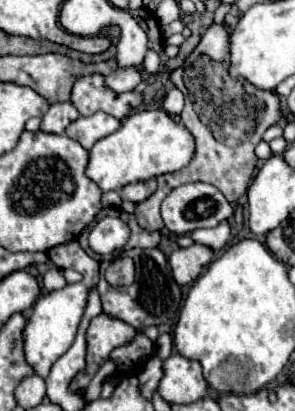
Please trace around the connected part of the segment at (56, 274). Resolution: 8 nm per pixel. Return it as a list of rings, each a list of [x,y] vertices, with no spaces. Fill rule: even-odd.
[[[51,268],[51,270],[47,270],[45,272],[45,276],[43,276],[43,286],[51,292],[51,290],[59,290],[59,288],[63,288],[67,282],[65,282],[65,278],[63,278],[63,272],[59,270],[59,268]]]

